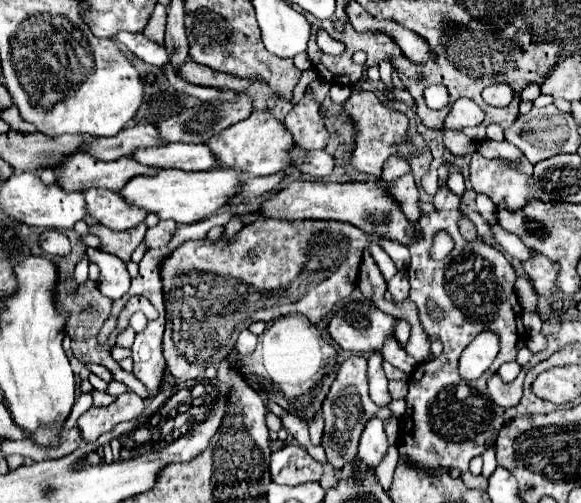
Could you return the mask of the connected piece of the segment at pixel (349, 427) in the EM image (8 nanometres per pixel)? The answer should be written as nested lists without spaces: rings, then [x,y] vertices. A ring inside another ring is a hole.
[[[350,356],[344,360],[344,364],[338,370],[336,380],[332,382],[332,388],[322,404],[324,414],[324,436],[322,436],[322,448],[326,452],[326,462],[334,470],[342,470],[346,464],[354,462],[358,456],[358,440],[362,430],[366,428],[366,422],[374,416],[380,416],[380,406],[376,406],[368,396],[368,380],[366,380],[366,358],[362,356]]]

